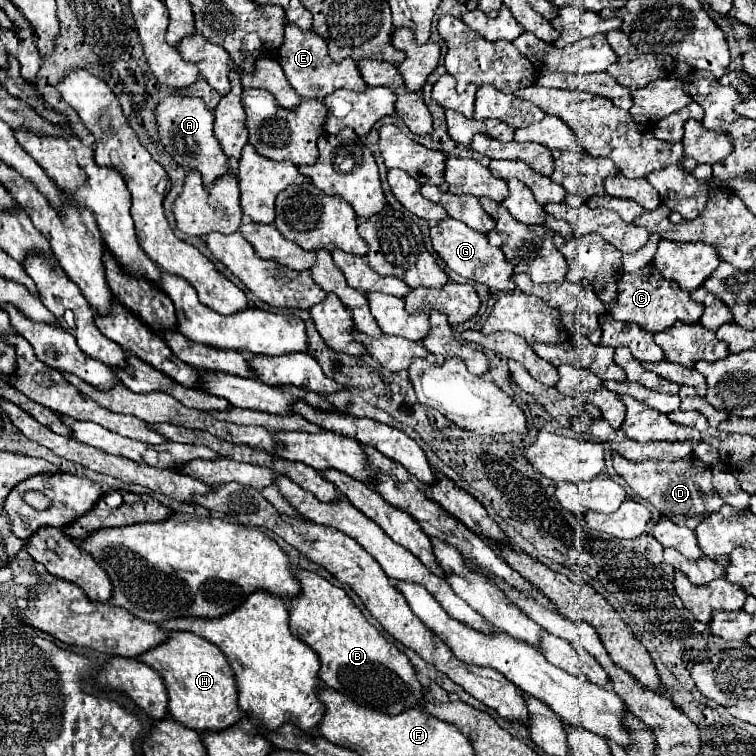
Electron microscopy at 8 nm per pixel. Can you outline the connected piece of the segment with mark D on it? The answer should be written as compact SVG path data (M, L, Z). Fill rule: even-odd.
M612 454L612 464L616 474L624 478L642 500L656 506L664 516L668 516L678 526L696 528L696 524L704 520L704 516L712 514L724 504L712 486L710 468L696 456L682 458L680 462L652 462L652 460L630 462L620 454Z

